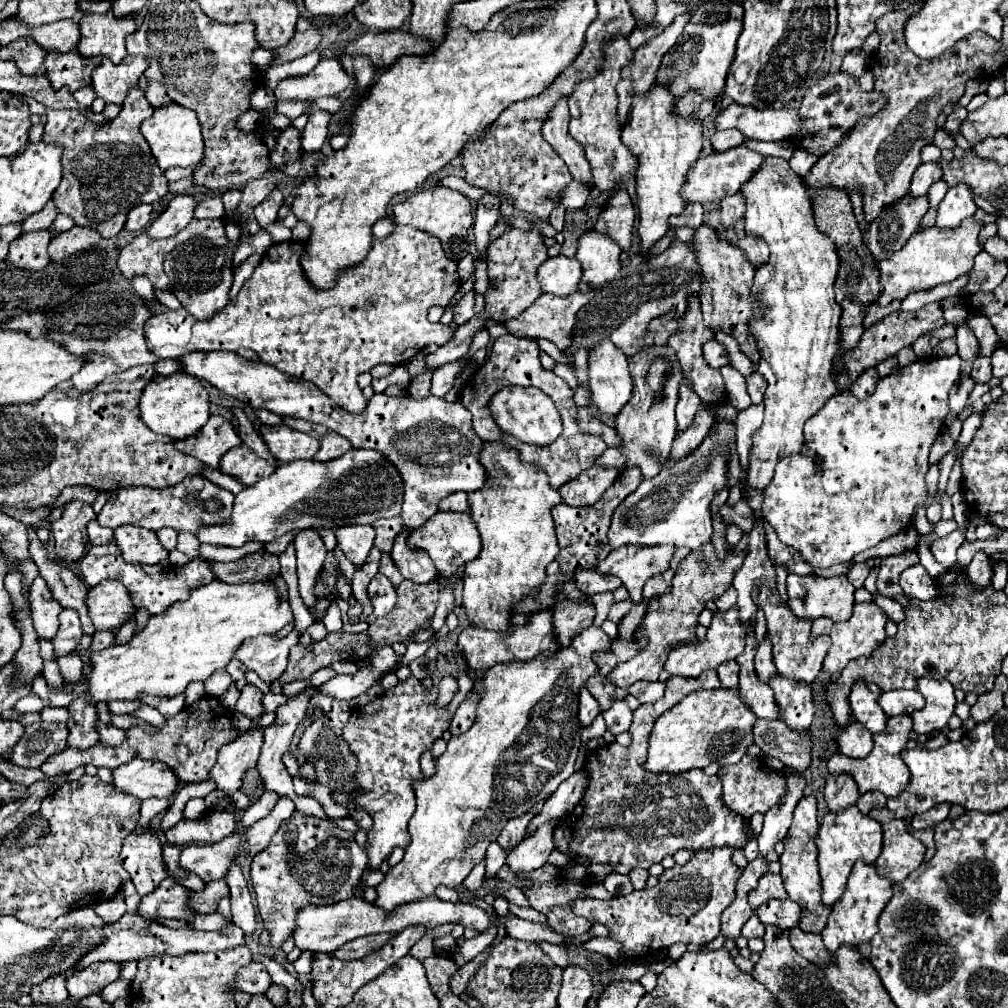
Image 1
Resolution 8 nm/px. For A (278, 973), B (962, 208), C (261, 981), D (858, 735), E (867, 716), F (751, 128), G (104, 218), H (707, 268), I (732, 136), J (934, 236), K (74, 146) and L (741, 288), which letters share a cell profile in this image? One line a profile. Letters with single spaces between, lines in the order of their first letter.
A
B
C
D
E
F
G K
H L
I
J

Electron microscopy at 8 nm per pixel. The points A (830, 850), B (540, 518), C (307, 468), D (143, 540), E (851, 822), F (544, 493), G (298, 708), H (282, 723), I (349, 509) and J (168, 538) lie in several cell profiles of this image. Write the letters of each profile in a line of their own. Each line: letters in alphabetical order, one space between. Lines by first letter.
A E
B F
C I
D
G H
J

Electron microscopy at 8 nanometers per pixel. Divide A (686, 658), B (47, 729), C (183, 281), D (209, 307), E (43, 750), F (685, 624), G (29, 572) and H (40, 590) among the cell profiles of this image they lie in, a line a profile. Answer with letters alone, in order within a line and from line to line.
A
B E
C D
F
G
H

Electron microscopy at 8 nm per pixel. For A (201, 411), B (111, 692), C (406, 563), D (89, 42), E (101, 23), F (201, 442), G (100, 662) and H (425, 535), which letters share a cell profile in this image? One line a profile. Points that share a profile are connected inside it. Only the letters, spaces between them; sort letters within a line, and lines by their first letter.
A
B G
C
D E
F
H

